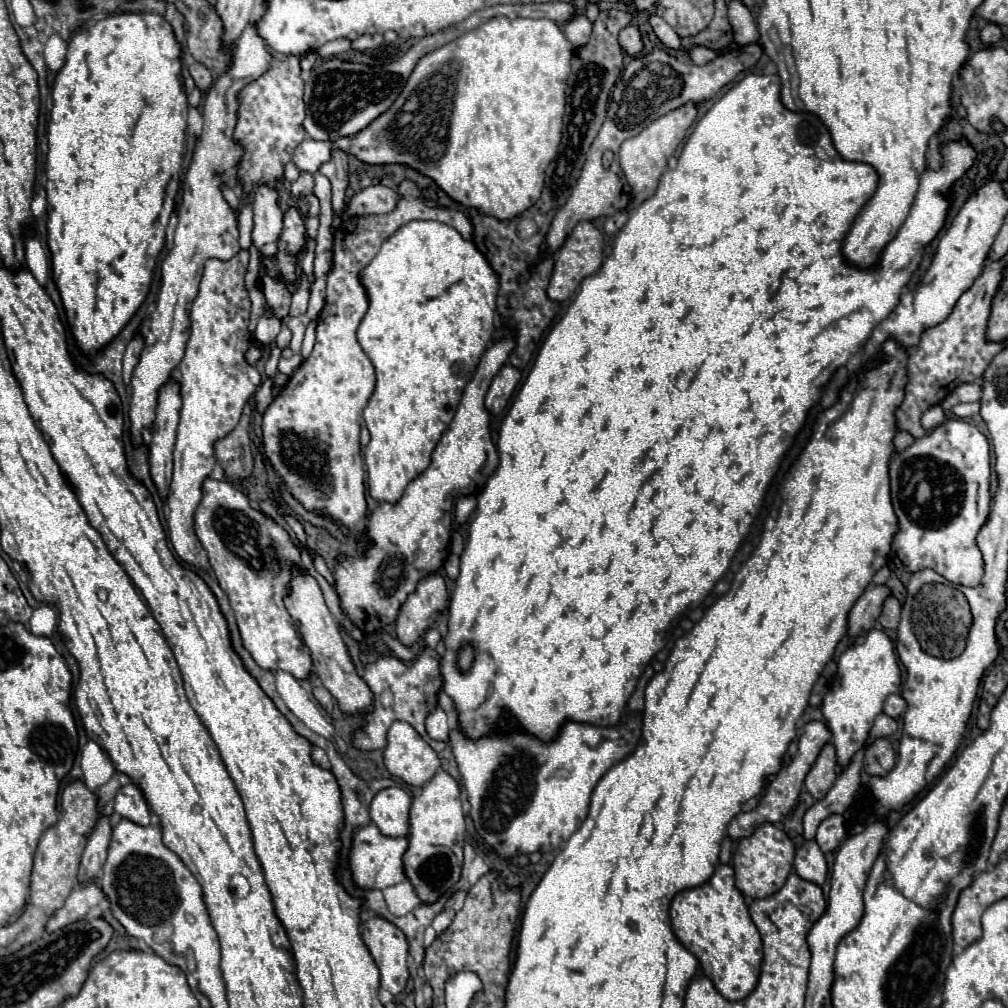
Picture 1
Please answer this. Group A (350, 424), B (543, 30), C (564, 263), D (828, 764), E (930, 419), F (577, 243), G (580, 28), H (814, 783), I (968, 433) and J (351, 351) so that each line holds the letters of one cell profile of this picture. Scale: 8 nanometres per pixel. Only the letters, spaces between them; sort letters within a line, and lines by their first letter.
A J
B
C F
D H
E
G
I

